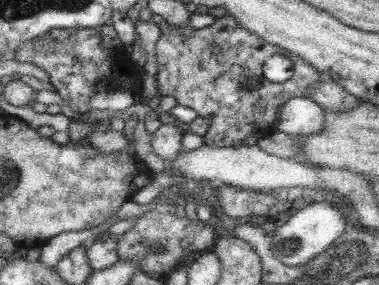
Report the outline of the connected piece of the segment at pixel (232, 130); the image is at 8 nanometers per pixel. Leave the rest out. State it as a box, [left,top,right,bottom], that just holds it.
[154,17,326,146]

